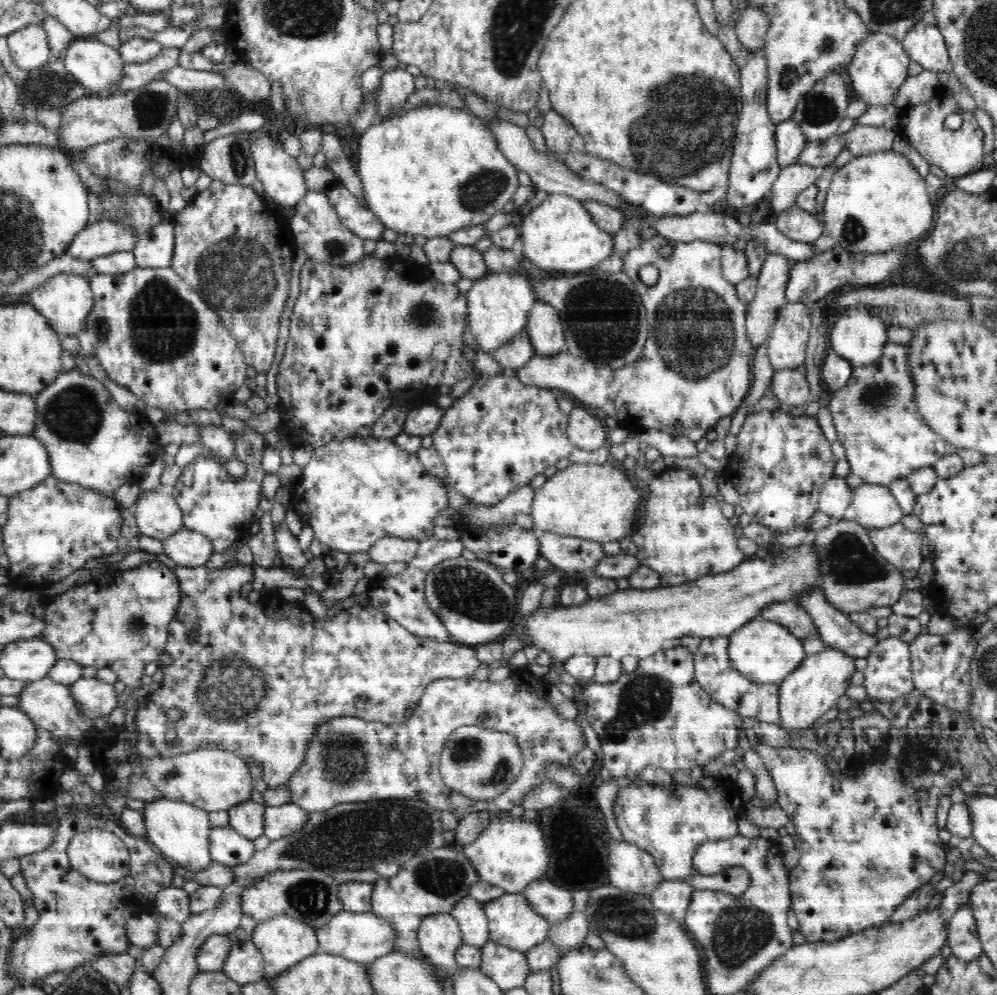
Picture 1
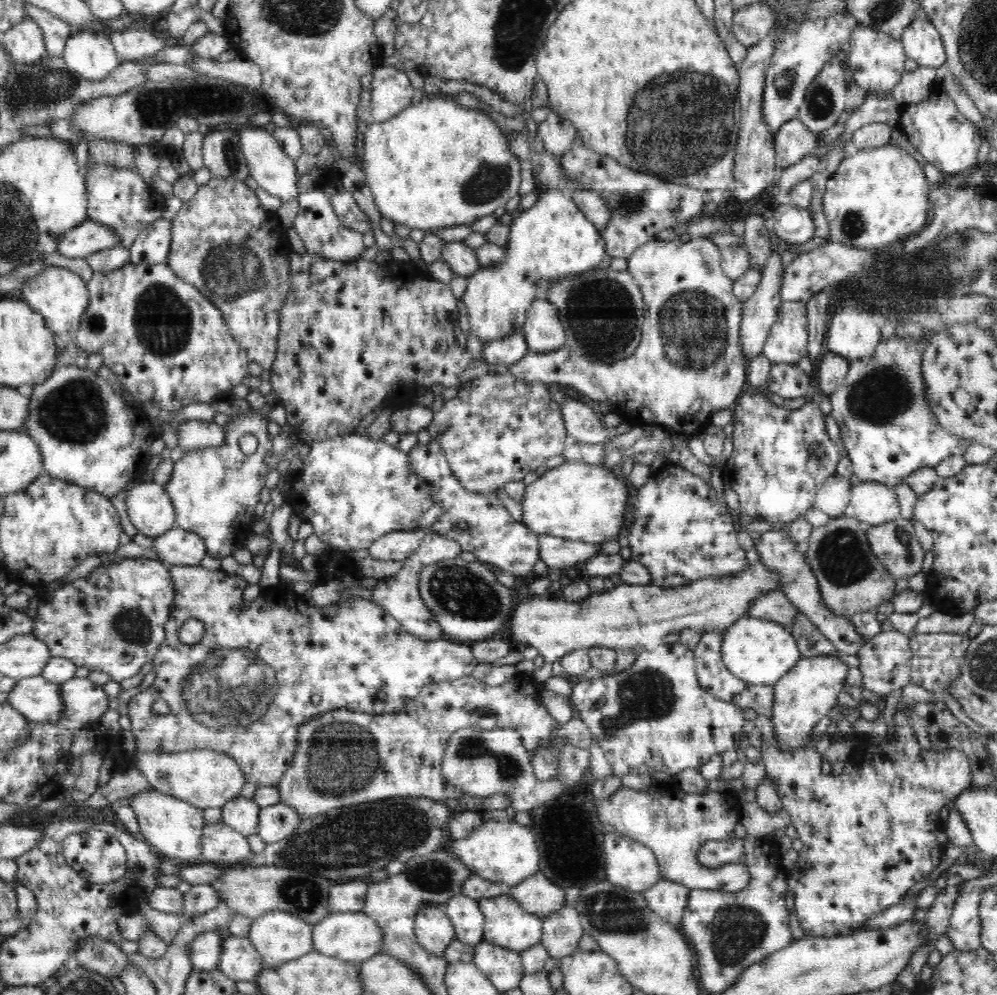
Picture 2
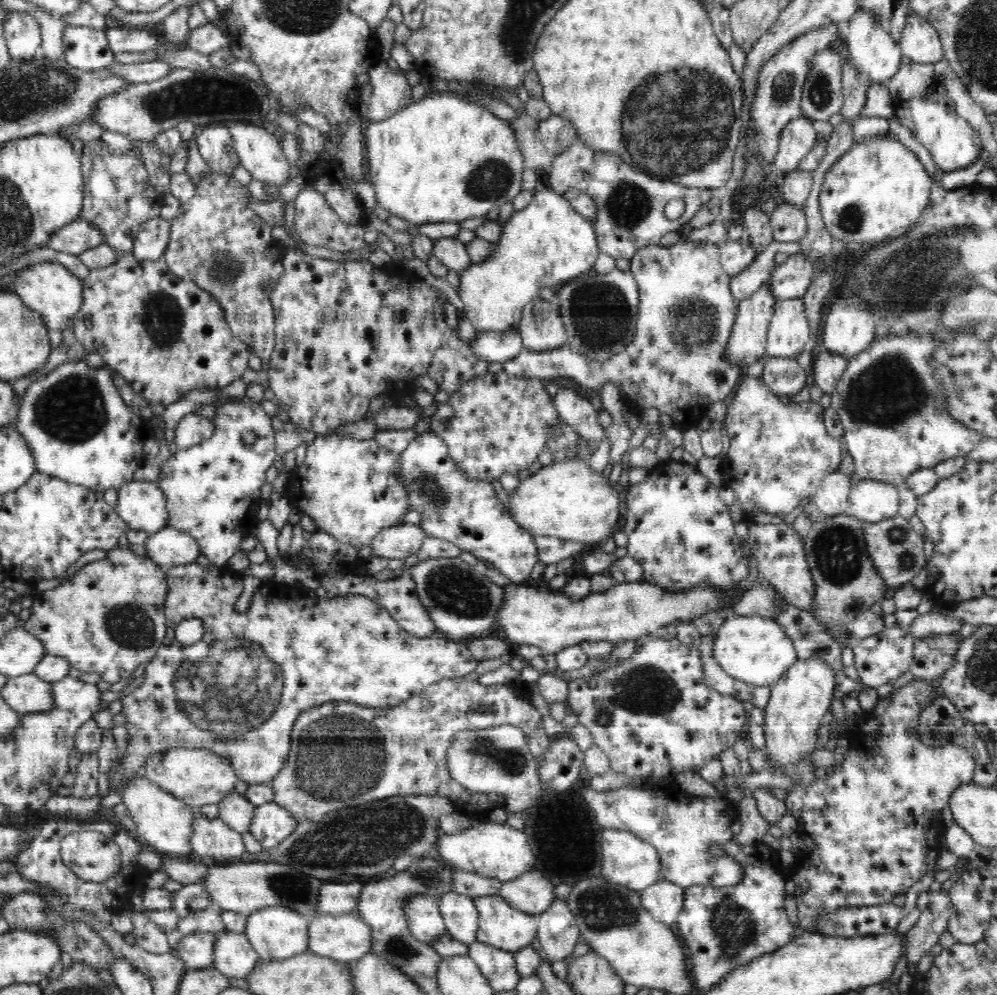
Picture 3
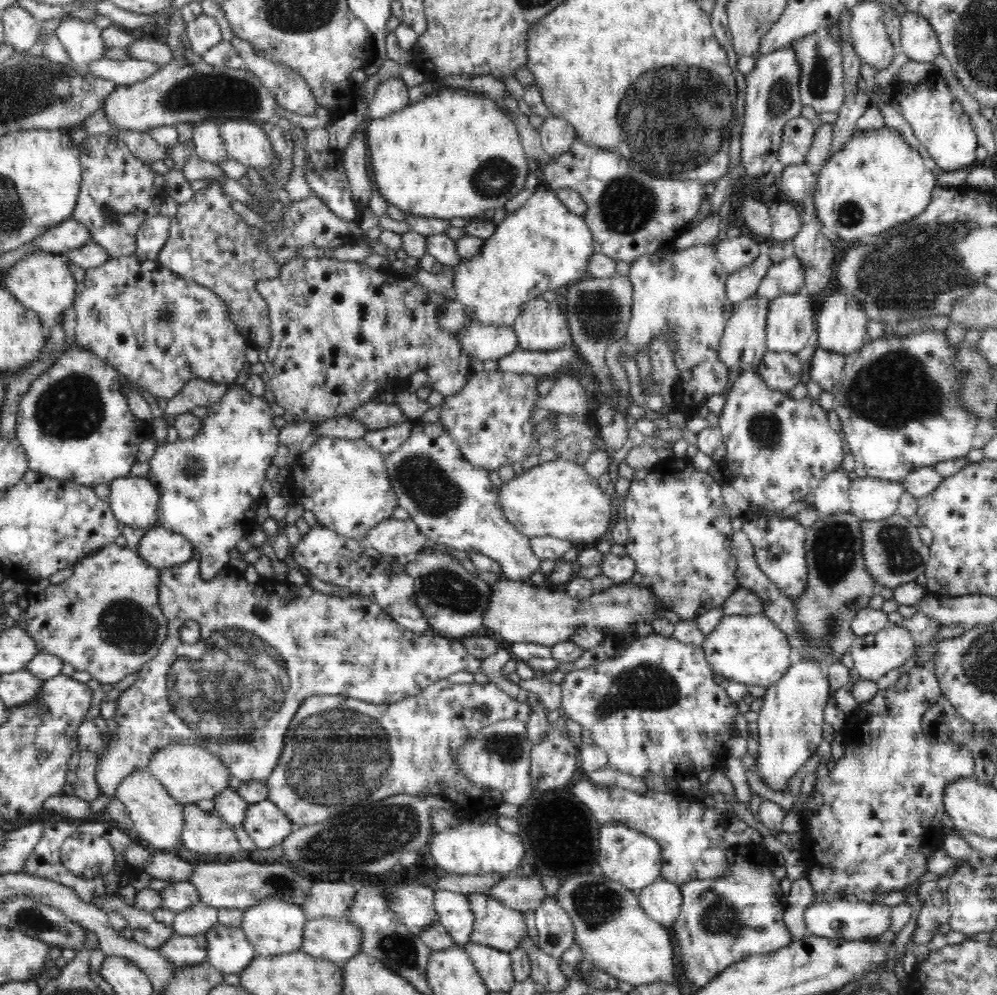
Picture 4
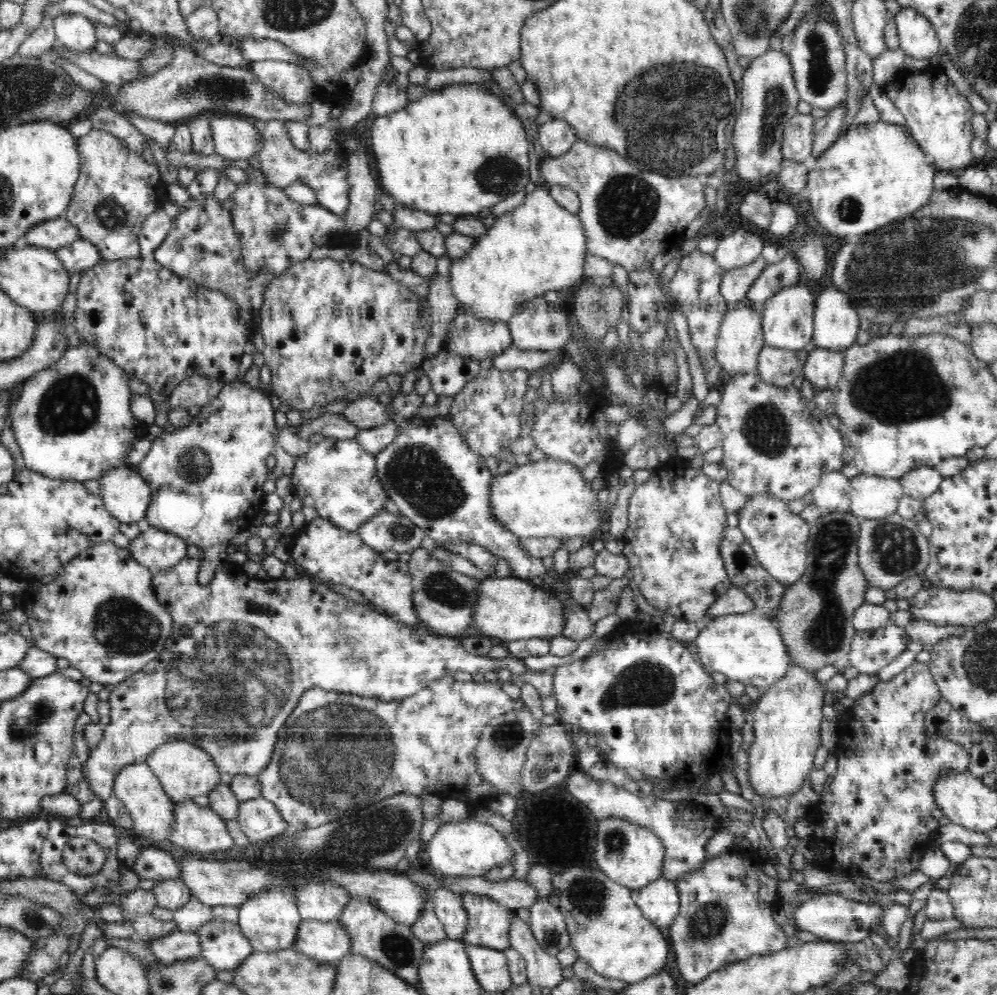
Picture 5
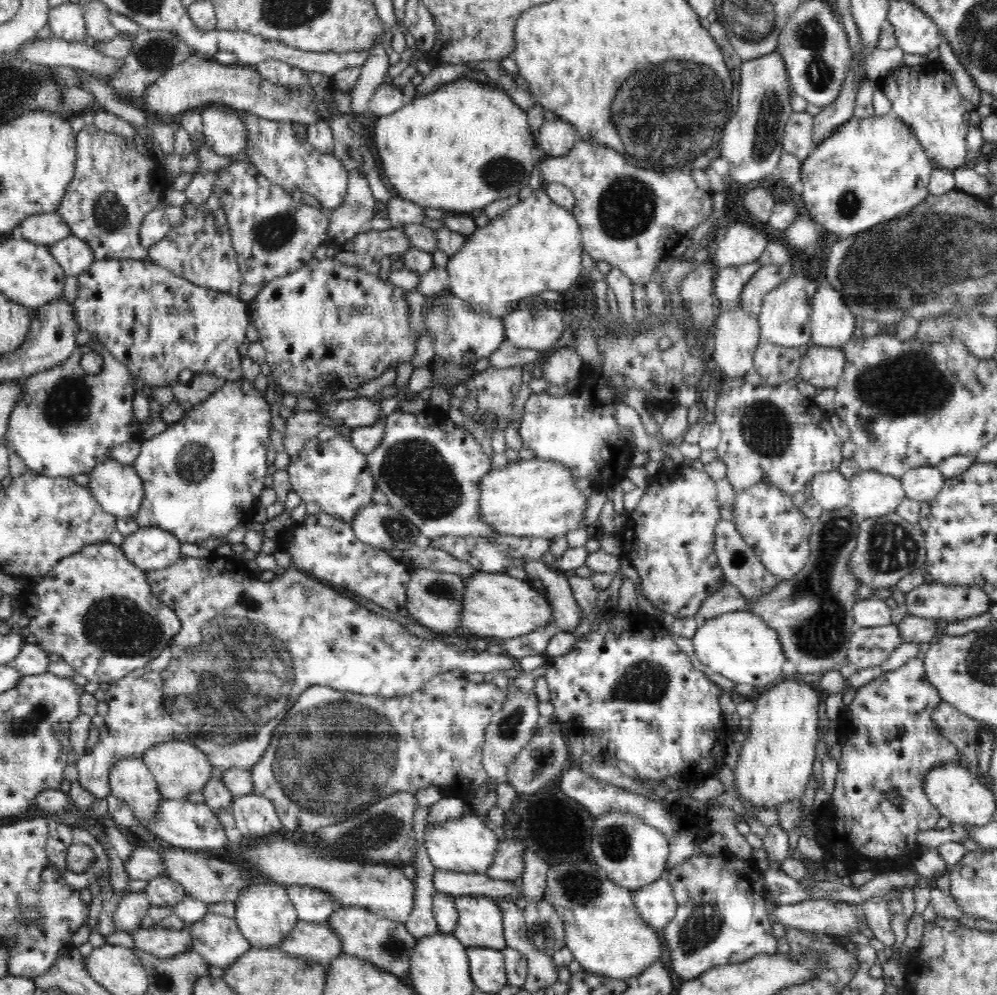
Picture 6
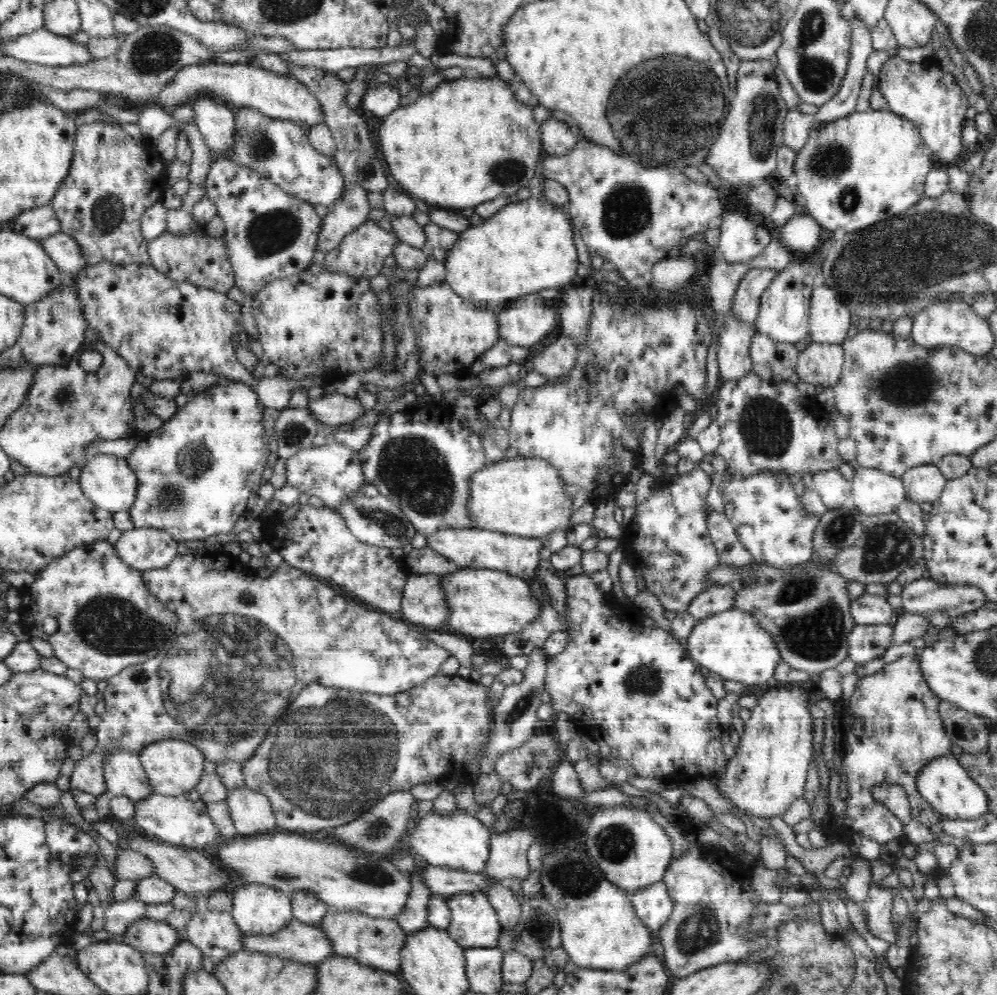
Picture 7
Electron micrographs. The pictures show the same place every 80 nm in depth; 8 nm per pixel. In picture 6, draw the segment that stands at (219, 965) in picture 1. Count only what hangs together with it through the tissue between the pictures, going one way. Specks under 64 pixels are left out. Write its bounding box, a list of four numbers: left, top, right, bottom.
[133,927,192,958]

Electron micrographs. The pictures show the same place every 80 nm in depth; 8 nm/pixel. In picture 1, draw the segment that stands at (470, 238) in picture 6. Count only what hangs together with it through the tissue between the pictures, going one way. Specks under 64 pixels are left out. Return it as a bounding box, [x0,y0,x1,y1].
[467,193,613,356]

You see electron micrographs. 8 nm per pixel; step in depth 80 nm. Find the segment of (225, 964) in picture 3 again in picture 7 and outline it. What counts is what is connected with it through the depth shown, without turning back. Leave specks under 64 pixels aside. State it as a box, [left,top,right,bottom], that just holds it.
[184,910,243,964]

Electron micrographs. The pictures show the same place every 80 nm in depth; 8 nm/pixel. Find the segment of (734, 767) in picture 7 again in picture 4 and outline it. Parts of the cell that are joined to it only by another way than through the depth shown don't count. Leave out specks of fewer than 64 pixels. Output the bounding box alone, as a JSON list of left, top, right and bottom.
[752,659,831,792]

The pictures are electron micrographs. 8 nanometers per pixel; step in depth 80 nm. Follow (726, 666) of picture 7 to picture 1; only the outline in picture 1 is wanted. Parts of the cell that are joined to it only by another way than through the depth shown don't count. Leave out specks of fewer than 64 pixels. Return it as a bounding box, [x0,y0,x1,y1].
[728,617,807,683]

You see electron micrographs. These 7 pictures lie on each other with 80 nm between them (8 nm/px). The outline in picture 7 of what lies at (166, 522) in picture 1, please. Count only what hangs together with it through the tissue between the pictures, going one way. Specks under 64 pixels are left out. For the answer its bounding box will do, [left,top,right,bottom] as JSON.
[78,454,138,514]

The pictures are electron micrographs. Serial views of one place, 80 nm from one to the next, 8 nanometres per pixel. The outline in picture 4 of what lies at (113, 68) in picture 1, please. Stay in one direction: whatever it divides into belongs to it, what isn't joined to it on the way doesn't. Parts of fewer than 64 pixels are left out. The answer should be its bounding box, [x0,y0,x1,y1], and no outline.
[55,18,105,69]

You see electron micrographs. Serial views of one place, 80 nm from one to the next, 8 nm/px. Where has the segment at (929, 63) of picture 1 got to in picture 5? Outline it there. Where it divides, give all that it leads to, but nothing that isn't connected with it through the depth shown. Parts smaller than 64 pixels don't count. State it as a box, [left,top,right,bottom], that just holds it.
[893,7,941,60]

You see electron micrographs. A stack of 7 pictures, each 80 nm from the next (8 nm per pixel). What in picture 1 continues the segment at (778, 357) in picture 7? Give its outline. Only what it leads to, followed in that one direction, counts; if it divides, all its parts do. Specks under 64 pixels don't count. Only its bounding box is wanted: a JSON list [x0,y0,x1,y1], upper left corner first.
[769,369,812,409]

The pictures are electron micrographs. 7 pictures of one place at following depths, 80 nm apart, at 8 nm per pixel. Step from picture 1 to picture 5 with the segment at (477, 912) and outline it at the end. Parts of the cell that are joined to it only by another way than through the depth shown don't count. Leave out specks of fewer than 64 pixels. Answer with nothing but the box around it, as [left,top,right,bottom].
[429,888,468,941]

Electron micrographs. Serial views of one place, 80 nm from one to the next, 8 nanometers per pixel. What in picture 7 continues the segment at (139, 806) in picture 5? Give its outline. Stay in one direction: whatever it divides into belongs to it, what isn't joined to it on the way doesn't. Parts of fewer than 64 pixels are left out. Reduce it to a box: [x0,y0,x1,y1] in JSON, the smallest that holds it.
[102,749,150,803]

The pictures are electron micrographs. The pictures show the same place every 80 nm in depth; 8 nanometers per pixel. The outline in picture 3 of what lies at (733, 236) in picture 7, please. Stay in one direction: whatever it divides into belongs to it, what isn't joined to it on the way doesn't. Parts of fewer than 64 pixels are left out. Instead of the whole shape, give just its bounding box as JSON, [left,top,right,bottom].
[719,237,757,277]

